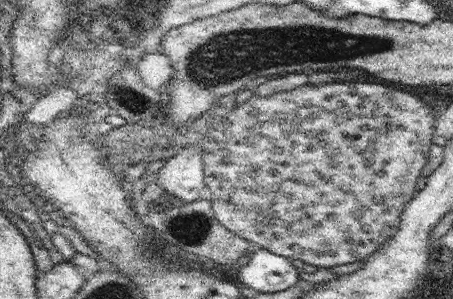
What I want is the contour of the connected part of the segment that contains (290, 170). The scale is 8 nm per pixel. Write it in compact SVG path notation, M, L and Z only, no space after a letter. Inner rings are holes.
M378 83L307 84L289 90L289 92L283 92L283 94L273 93L260 97L245 94L221 120L212 124L206 122L204 134L201 137L204 181L207 188L211 190L212 211L215 218L231 232L237 233L248 242L256 242L260 248L270 250L273 254L286 256L290 260L299 259L317 267L351 264L357 260L365 261L398 232L401 214L418 192L417 180L422 176L422 170L427 164L430 148L434 143L435 127L436 118L433 116L433 107L429 103L409 92L401 92L399 88L389 88ZM359 96L361 96L361 140L359 140Z

